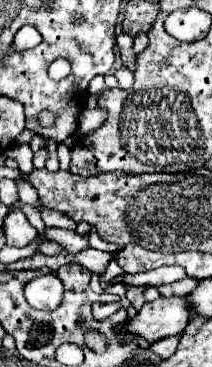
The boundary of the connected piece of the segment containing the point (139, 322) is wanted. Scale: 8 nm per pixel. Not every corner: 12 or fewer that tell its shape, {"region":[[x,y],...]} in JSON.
{"region":[[160,296],[130,318],[124,332],[148,342],[182,334],[188,296]]}

